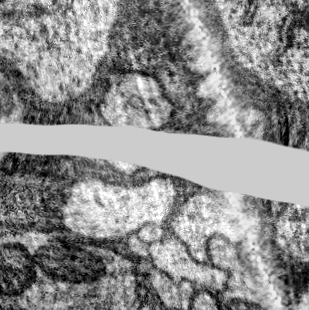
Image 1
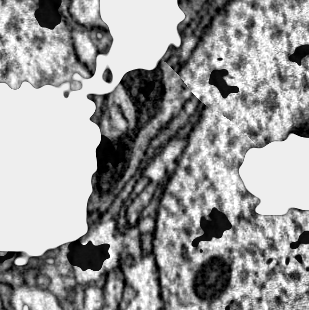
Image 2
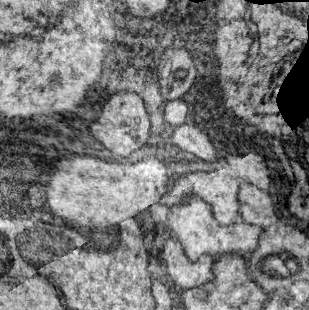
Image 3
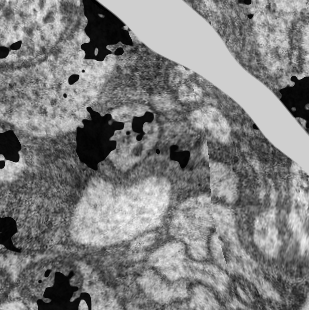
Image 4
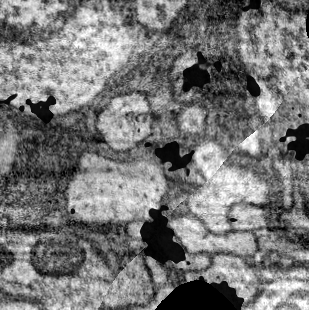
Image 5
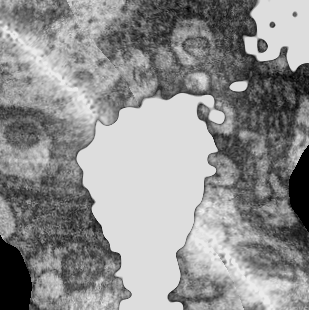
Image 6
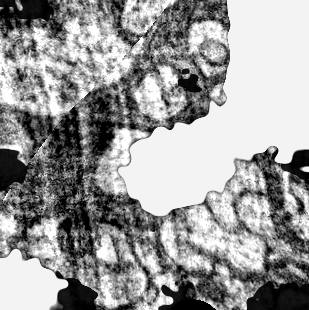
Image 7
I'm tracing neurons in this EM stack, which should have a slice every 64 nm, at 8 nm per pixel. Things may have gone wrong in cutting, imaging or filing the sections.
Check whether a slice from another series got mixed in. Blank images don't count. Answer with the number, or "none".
2

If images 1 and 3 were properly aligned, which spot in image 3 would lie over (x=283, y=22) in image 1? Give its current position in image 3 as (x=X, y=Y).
(x=280, y=63)

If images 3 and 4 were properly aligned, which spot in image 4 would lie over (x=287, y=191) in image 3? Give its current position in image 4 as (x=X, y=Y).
(x=248, y=210)

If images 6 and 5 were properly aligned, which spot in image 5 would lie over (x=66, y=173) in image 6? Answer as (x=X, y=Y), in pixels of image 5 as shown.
(x=38, y=172)

